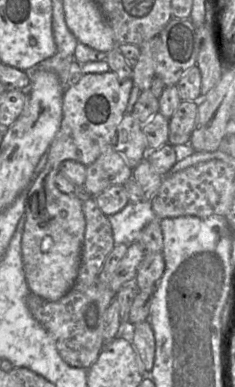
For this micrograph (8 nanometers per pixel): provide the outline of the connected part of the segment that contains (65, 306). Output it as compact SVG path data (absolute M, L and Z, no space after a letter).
M95 196L81 197L86 227L78 276L70 291L58 301L47 301L30 292L26 305L31 315L54 340L61 358L70 366L89 369L104 347L103 332L105 313L116 293L125 284L133 283L138 266L145 254L138 242L128 245L125 256L120 260L109 284L99 282L98 276L103 263L115 246L111 224L96 203Z

